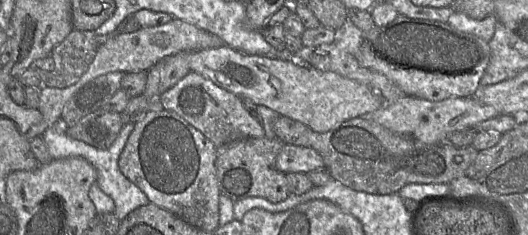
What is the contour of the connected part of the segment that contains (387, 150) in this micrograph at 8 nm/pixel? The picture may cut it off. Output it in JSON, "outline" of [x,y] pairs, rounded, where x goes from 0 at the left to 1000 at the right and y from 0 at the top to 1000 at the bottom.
{"outline":[[[528,494],[519,528],[519,562],[538,613],[583,626],[602,647],[631,762],[669,809],[710,830],[754,821],[771,783],[850,783],[856,766],[875,749],[905,660],[905,638],[892,617],[864,630],[847,613],[803,613],[775,579],[739,557],[699,494],[659,511],[616,566],[595,562],[570,519],[542,494]]]}

